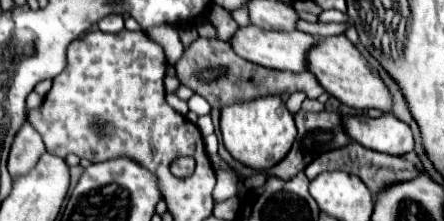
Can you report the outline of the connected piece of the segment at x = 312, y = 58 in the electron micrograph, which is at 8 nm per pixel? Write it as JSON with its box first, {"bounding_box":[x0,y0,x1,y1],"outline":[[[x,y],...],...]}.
{"bounding_box":[307,35,391,113],"outline":[[[345,35],[319,39],[315,43],[315,47],[311,47],[311,51],[307,53],[307,71],[319,79],[319,85],[329,95],[339,99],[347,107],[381,109],[383,113],[387,113],[391,109],[391,95],[389,95],[385,83],[379,79],[379,73],[369,67],[365,57],[357,51],[357,47]]]}

